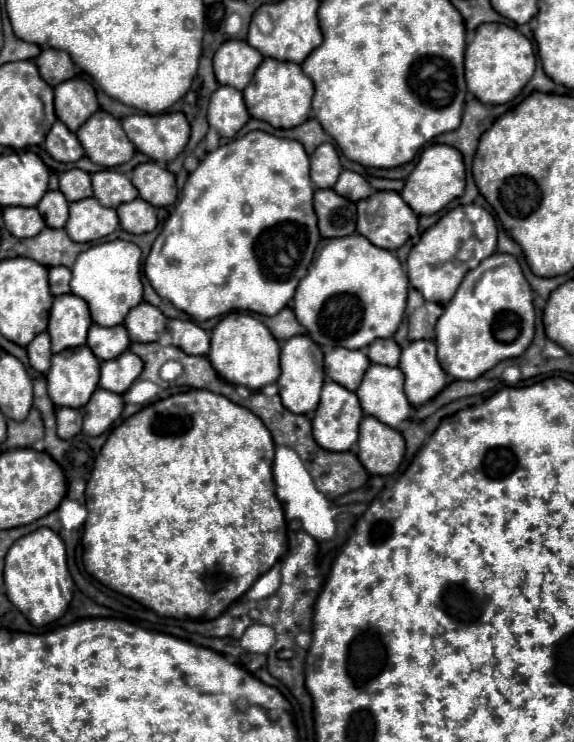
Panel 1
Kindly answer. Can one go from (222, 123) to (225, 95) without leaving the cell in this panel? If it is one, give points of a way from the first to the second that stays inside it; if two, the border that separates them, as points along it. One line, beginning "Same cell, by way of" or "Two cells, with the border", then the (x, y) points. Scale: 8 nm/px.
Same cell, by way of (214, 114)

